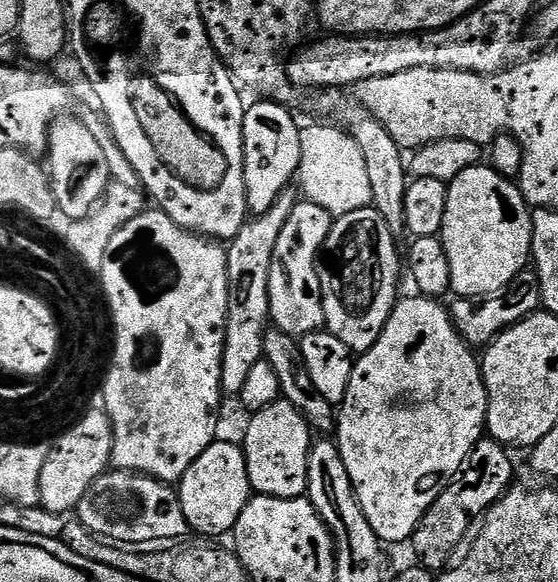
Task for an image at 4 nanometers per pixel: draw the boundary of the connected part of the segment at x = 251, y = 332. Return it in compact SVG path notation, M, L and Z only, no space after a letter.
M290 188L282 192L279 200L265 214L250 217L236 238L228 243L229 272L231 275L231 293L229 296L229 319L225 329L225 352L223 354L223 376L221 386L226 395L240 395L241 389L247 384L247 376L251 376L251 368L263 361L265 356L265 335L271 326L269 309L269 281L271 280L271 260L275 256L275 244L279 244L279 232L283 232L283 224L297 207L299 194Z

